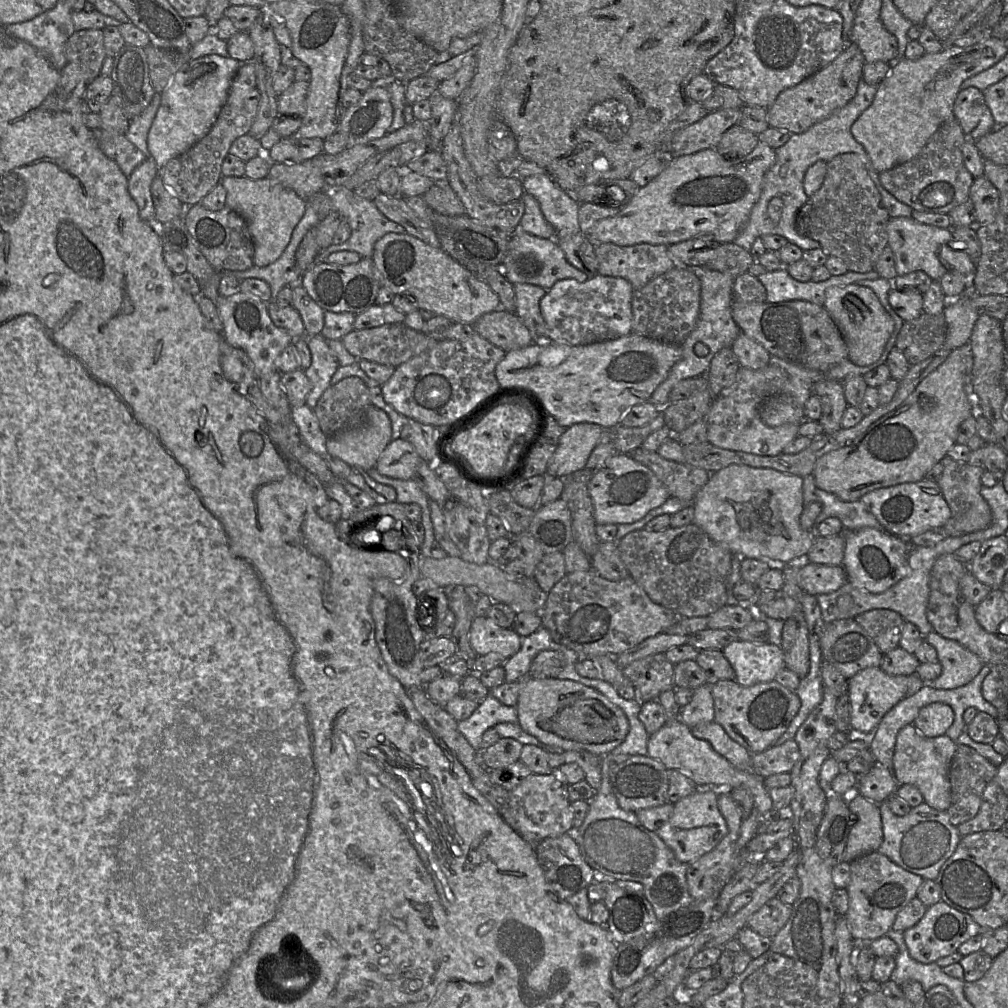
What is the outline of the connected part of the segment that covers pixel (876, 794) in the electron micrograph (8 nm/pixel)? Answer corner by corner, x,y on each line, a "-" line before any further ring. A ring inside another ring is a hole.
875,764
868,772
858,777
857,793
877,804
894,796
899,787
893,773
880,764

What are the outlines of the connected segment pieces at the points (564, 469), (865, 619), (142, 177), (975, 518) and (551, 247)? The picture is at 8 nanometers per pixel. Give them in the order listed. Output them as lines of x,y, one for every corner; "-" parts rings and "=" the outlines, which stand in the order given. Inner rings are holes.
578,423
566,428
548,461
545,476
565,478
582,470
605,431
593,423
=
872,609
854,618
874,640
883,654
899,646
905,620
890,609
=
146,158
131,173
128,180
128,191
137,204
139,216
142,220
154,223
155,209
151,196
151,184
159,175
154,158
=
945,456
940,462
943,470
936,483
950,509
950,517
943,526
948,536
963,536
987,528
991,524
992,514
987,501
980,493
983,467
957,461
948,456
=
518,227
511,235
501,270
512,284
528,283
540,286
546,291
562,279
585,282
589,276
571,265
555,239
534,236

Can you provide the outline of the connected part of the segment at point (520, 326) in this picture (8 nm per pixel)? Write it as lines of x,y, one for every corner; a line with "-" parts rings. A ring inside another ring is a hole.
503,309
482,315
472,325
476,333
505,352
521,349
535,342
519,317

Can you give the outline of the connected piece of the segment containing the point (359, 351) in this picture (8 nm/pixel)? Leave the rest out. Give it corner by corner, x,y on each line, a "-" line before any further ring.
389,323
382,326
356,330
341,338
346,350
358,360
365,359
379,364
398,367
414,356
432,349
439,342
421,331
416,331
404,323

